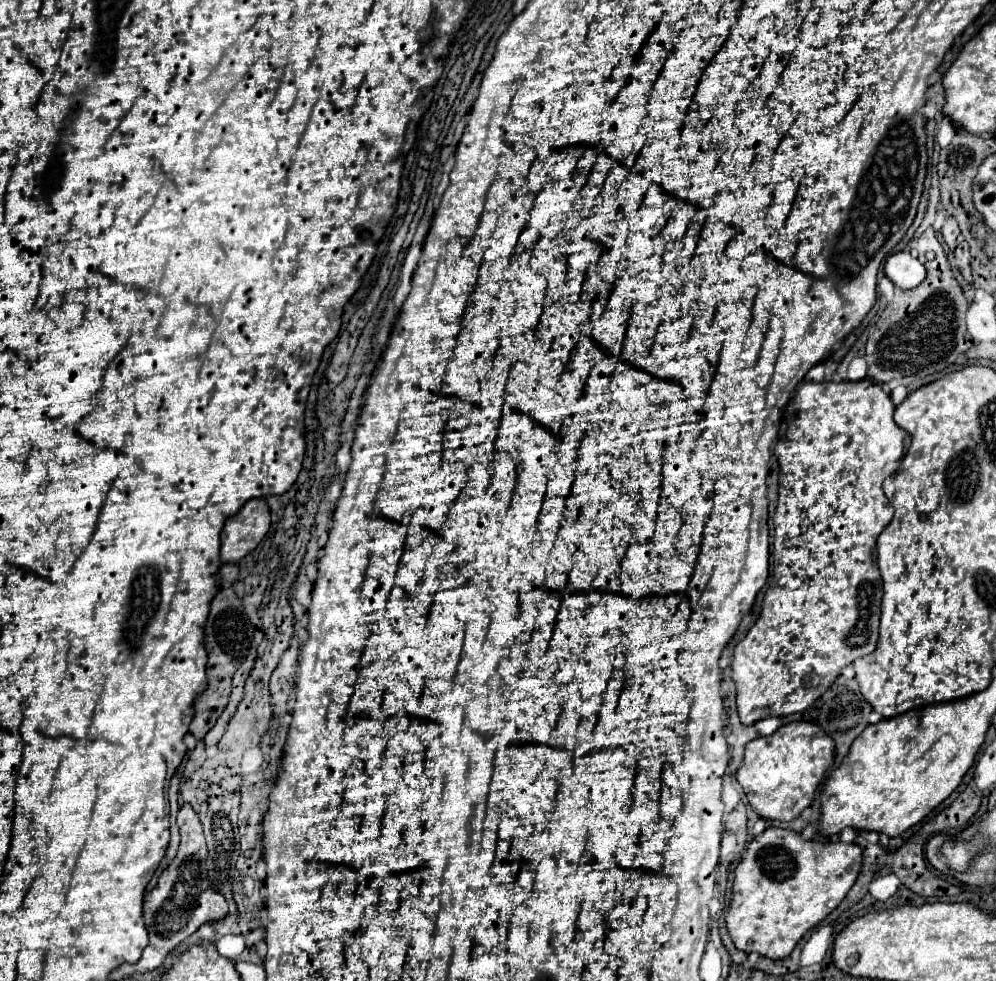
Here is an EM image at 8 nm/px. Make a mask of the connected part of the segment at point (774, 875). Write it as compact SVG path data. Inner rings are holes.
M767 828L761 836L755 836L749 844L741 864L735 868L733 880L733 900L727 914L727 928L733 944L743 952L759 952L765 958L781 960L787 958L797 942L815 928L823 918L827 918L853 888L861 872L861 848L859 844L845 842L815 842L805 840L795 830Z

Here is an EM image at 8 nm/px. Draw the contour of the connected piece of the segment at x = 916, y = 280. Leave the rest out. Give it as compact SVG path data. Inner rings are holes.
M893 252L885 260L885 276L901 290L911 290L925 280L923 264L907 252Z

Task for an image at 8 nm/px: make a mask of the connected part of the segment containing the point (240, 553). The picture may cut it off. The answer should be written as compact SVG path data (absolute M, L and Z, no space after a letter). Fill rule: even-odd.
M249 500L235 516L231 516L221 532L221 562L239 562L269 532L271 516L267 516L265 500Z

